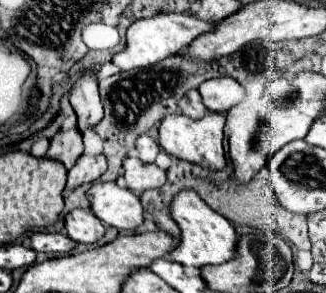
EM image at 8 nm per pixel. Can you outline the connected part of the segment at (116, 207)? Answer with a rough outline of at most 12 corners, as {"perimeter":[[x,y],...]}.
{"perimeter":[[93,183],[91,211],[133,231],[143,223],[139,197],[117,183]]}

